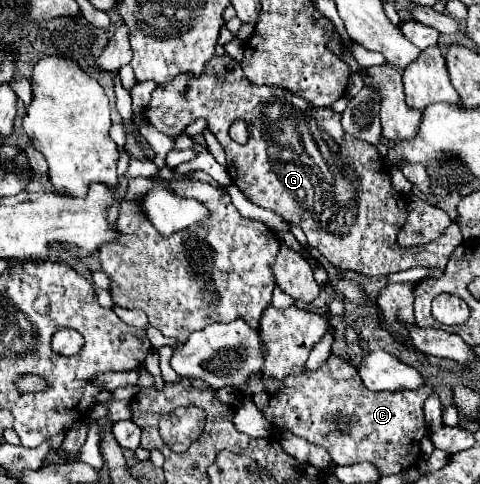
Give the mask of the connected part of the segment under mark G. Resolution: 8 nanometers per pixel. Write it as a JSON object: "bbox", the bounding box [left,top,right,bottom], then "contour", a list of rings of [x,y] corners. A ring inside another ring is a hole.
{"bbox":[144,55,462,275],"contour":[[[230,55],[214,57],[214,59],[206,65],[206,73],[204,73],[200,79],[190,79],[188,75],[178,75],[174,81],[170,81],[170,83],[166,83],[166,85],[162,85],[162,87],[158,85],[158,87],[152,91],[152,101],[148,103],[148,107],[146,107],[146,111],[144,111],[144,117],[146,117],[158,131],[162,131],[164,135],[170,135],[170,137],[180,135],[180,133],[182,133],[194,119],[198,119],[198,117],[208,119],[208,129],[216,135],[216,139],[220,141],[220,145],[222,145],[224,151],[226,151],[226,161],[228,161],[228,167],[226,167],[226,169],[228,169],[228,175],[230,175],[232,181],[242,189],[242,193],[244,193],[252,203],[256,203],[256,205],[260,205],[260,207],[264,207],[264,209],[272,209],[274,213],[282,215],[288,223],[300,225],[302,231],[304,231],[306,237],[308,237],[308,245],[314,247],[326,261],[330,261],[330,263],[332,263],[336,269],[340,269],[340,271],[356,271],[356,273],[362,273],[362,275],[390,275],[390,273],[398,273],[398,271],[404,271],[404,269],[410,269],[410,267],[442,267],[442,269],[444,269],[446,263],[448,263],[448,259],[450,259],[450,255],[452,255],[452,251],[462,243],[462,233],[458,233],[456,223],[452,223],[452,225],[448,227],[446,235],[442,235],[442,237],[436,239],[436,241],[426,243],[424,247],[400,247],[398,241],[396,241],[396,235],[398,235],[398,231],[402,229],[402,223],[406,223],[406,215],[408,215],[408,211],[406,211],[406,201],[404,201],[402,195],[392,187],[392,183],[390,183],[390,171],[382,165],[380,155],[378,155],[378,149],[376,149],[374,145],[362,141],[362,139],[354,139],[352,135],[348,135],[348,133],[342,129],[340,113],[334,113],[330,107],[326,107],[326,109],[324,109],[324,107],[314,107],[314,105],[308,103],[306,99],[296,97],[296,95],[292,95],[292,93],[288,93],[288,91],[284,91],[284,89],[280,89],[280,87],[256,87],[256,85],[252,85],[252,83],[244,77],[240,63],[234,61]],[[240,117],[248,121],[248,129],[250,129],[250,139],[248,139],[246,145],[234,143],[234,141],[230,139],[230,135],[228,135],[228,127],[230,127],[236,119],[240,119]],[[310,121],[314,121],[314,123],[318,125],[318,129],[320,129],[320,135],[322,135],[322,151],[320,151],[320,145],[318,145],[316,137],[310,133]]]}

